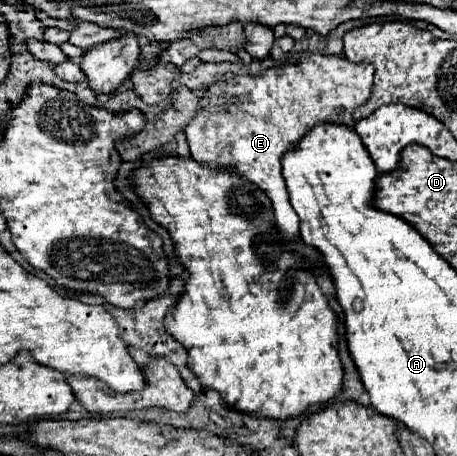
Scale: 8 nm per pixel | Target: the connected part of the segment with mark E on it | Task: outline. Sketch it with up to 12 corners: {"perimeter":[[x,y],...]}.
{"perimeter":[[298,53],[198,91],[192,159],[272,199],[296,243],[280,161],[320,121],[354,127],[372,63]]}

